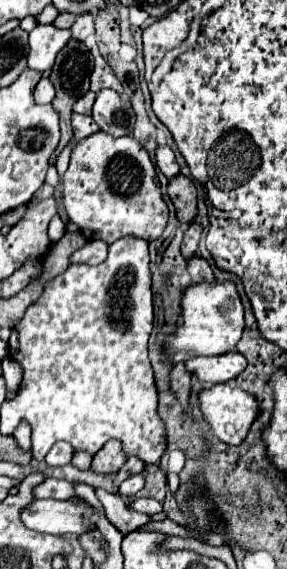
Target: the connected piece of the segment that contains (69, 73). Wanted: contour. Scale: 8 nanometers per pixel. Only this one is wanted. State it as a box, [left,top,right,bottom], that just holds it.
[50,40,92,164]

